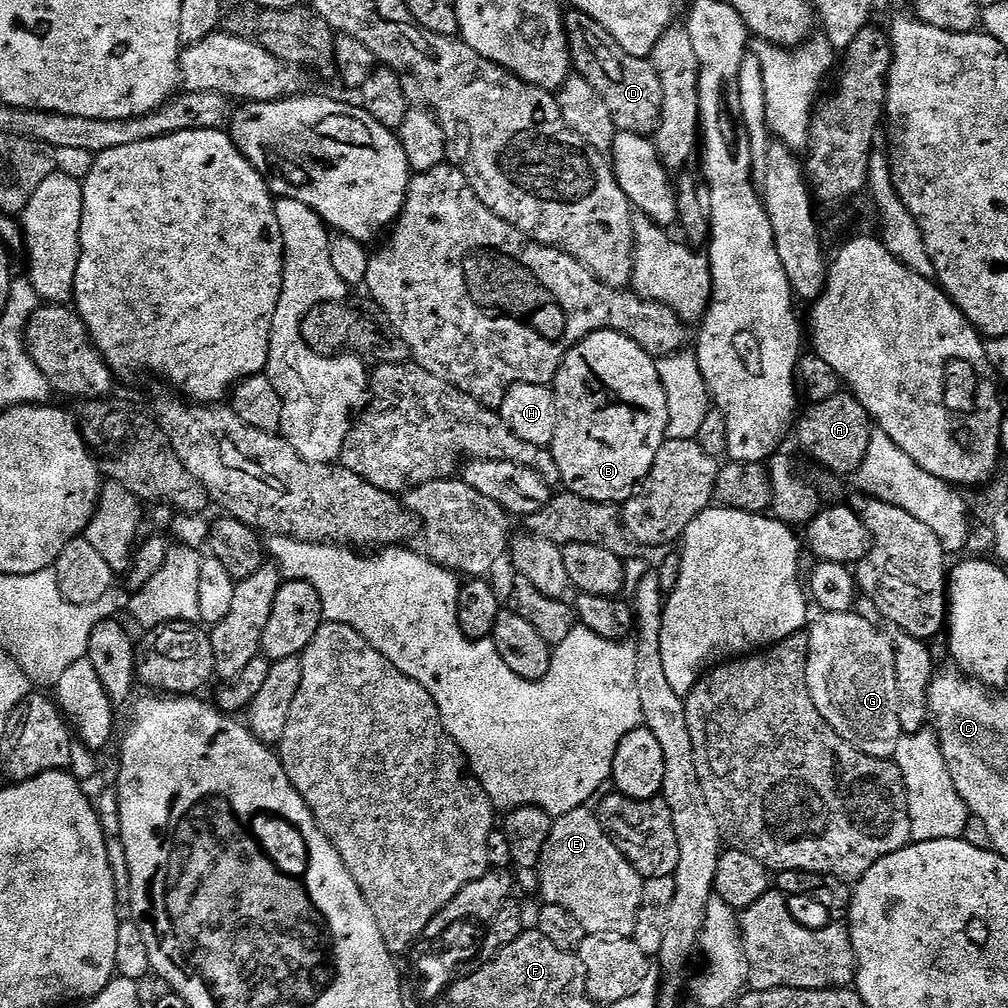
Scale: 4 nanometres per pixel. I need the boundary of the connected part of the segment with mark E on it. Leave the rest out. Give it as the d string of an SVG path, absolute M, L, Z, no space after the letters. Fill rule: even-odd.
M591 807L570 810L570 814L553 819L550 838L546 838L546 846L540 855L538 871L539 895L543 903L570 910L570 914L582 922L585 933L631 937L642 906L645 879L638 875L618 846L614 846Z

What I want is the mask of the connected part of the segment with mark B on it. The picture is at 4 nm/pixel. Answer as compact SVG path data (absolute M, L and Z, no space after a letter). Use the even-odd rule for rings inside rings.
M595 332L584 339L581 344L568 351L560 367L560 372L556 375L554 391L556 393L556 429L550 447L554 454L554 462L558 462L560 484L567 491L587 500L593 500L599 504L623 505L624 501L632 497L633 492L644 483L644 479L650 474L650 470L654 466L654 458L658 458L658 450L664 445L668 434L670 410L666 406L666 390L659 374L659 363L650 353L642 350L642 346L638 342L634 342L622 334L617 332Z

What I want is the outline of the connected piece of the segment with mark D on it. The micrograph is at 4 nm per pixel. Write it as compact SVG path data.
M569 11L566 16L566 27L568 29L568 45L572 50L572 67L575 75L586 78L602 98L606 98L606 106L614 114L614 122L617 129L622 132L633 132L639 136L651 137L660 129L662 118L662 82L654 70L651 59L643 56L631 56L618 46L618 42L604 29L594 18L590 18L585 12Z

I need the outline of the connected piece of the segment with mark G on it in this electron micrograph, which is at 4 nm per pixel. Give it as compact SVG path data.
M855 610L825 612L819 618L811 621L806 632L810 642L806 686L810 686L810 698L814 698L818 714L862 754L879 760L893 759L904 731L898 718L900 695L891 639Z

